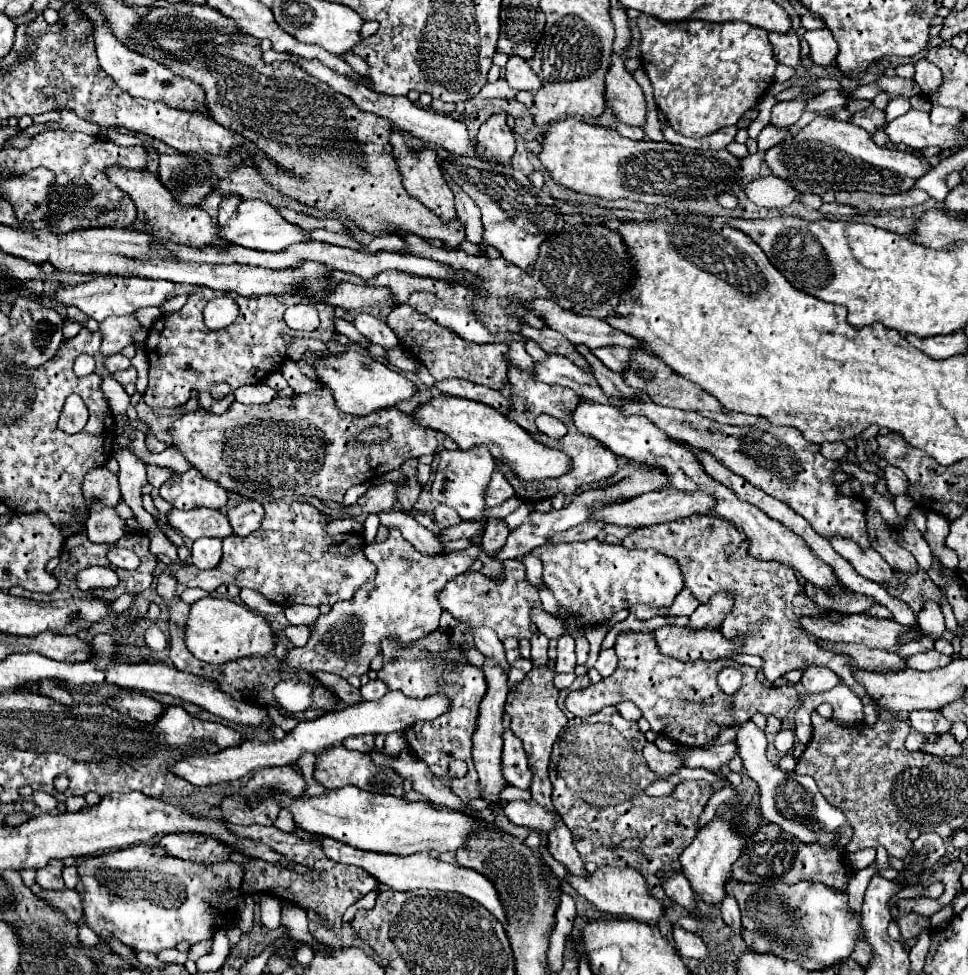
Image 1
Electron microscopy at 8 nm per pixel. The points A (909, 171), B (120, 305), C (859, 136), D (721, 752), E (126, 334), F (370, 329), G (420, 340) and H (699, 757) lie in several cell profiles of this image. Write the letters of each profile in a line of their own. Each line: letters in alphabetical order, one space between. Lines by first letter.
A C
B
D H
E
F
G

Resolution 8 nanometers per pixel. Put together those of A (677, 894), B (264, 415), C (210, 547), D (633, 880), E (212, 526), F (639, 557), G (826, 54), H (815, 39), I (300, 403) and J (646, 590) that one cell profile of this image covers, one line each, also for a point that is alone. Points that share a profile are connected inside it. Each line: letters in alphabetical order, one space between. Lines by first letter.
A
B I
C
D
E
F J
G H

